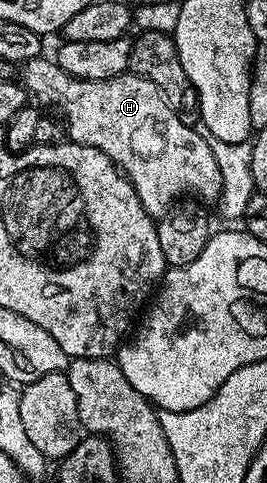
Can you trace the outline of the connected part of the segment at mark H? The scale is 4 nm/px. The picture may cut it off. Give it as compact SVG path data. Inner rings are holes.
M43 56L21 63L20 82L33 97L47 98L62 109L69 141L96 148L114 161L136 188L136 196L151 218L163 218L179 200L219 201L224 166L214 155L215 147L182 122L186 121L183 115L166 103L152 80L125 72L112 79L85 82L64 72L53 57Z

